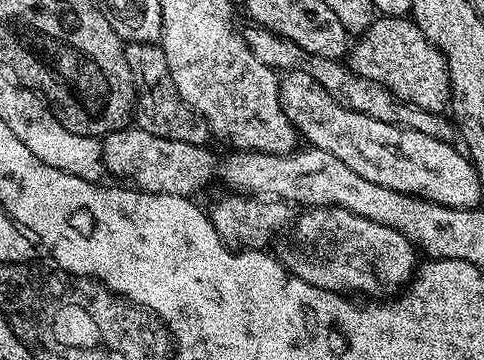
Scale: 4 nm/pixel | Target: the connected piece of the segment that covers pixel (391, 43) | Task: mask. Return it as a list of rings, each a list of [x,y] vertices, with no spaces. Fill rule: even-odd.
[[[376,17],[351,44],[347,66],[363,79],[392,92],[403,103],[412,103],[423,111],[443,112],[452,97],[452,82],[444,55],[418,29],[410,17]]]

